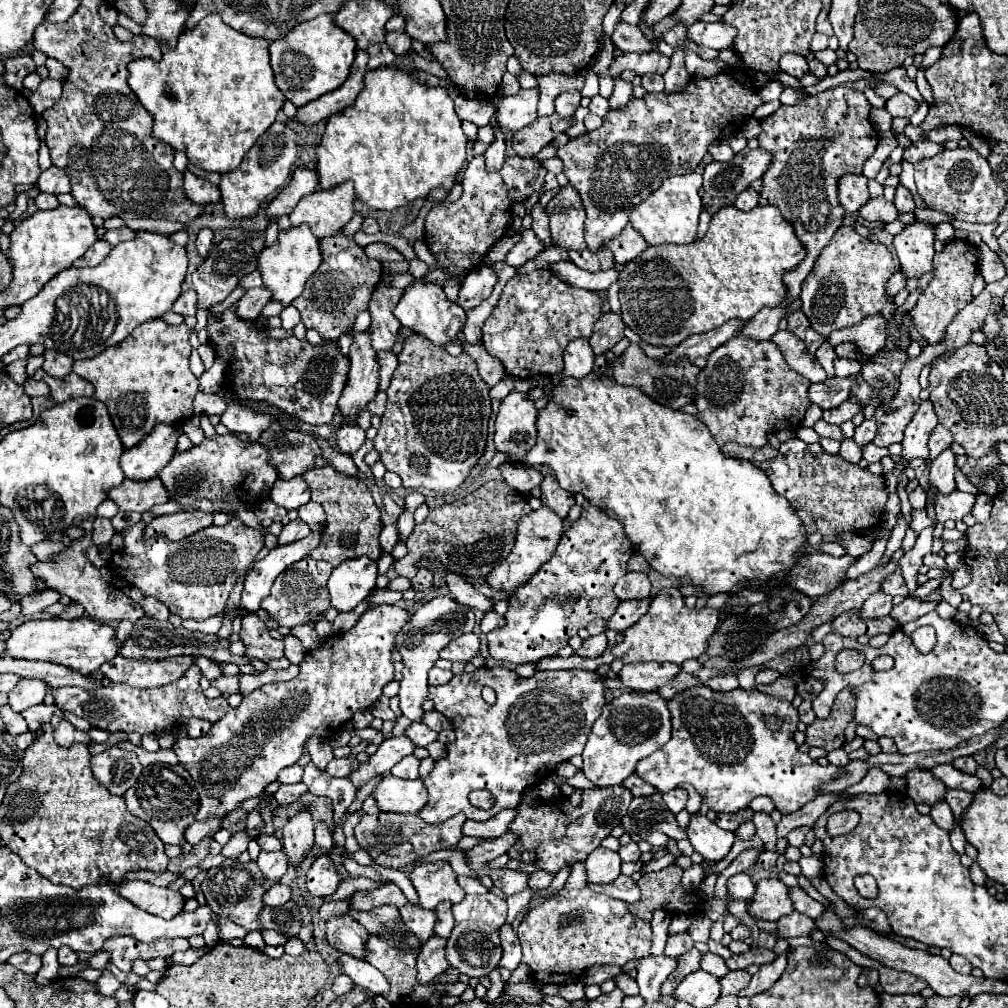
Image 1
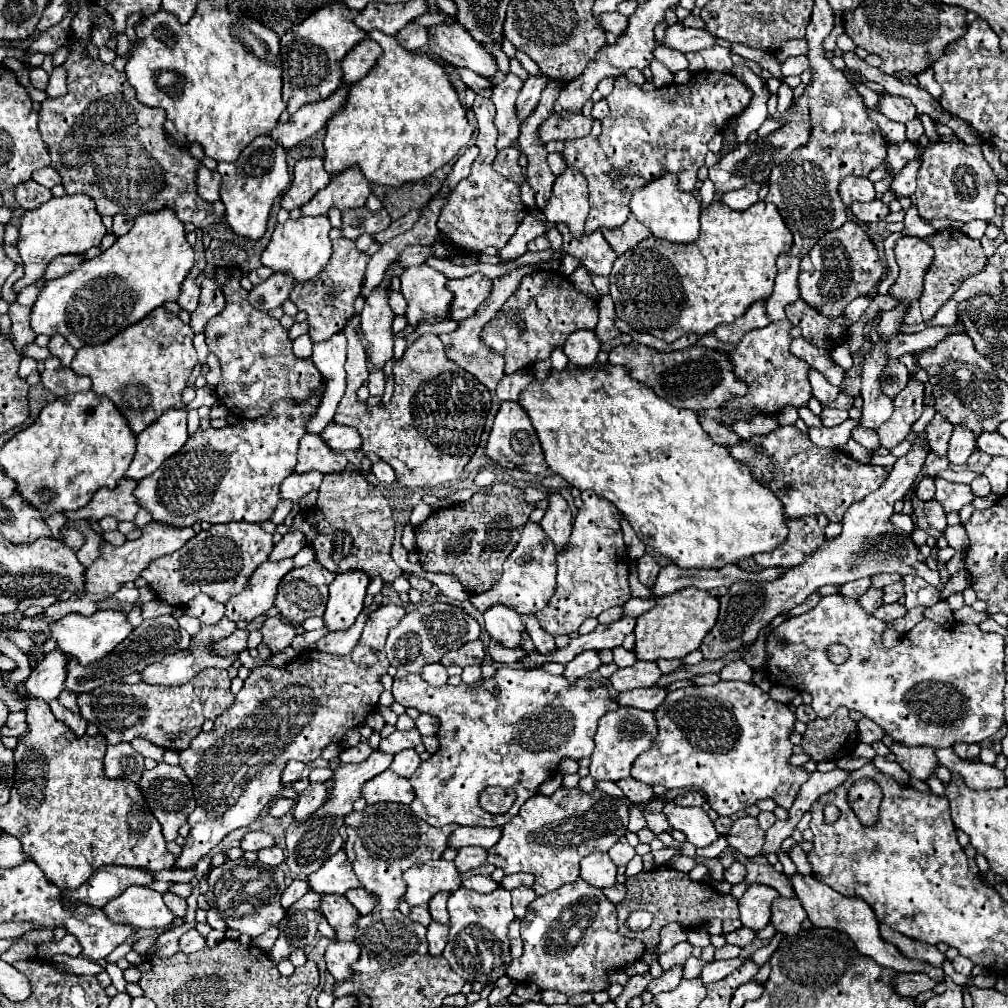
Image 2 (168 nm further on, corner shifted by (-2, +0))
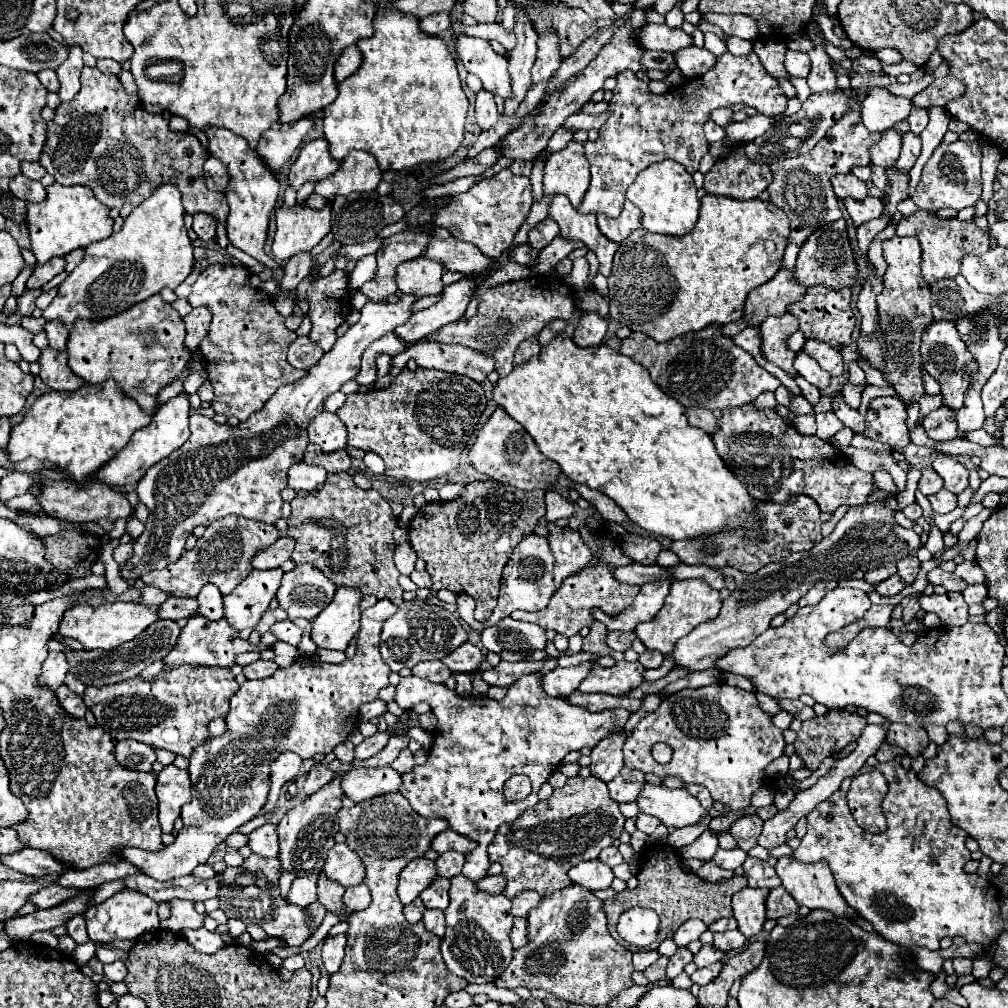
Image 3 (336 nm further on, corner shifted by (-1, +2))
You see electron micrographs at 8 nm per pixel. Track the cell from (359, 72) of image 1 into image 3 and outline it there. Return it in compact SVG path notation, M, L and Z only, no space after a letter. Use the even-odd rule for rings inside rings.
M317 112L299 118L285 132L279 128L271 128L261 136L257 152L261 152L261 158L269 164L269 168L277 172L285 162L289 162L293 152L299 148L303 138L313 128L315 120L317 120Z

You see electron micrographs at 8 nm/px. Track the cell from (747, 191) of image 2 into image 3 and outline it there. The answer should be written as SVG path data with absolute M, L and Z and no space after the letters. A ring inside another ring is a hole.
M735 144L729 156L715 162L705 174L705 192L711 196L729 196L735 200L757 198L771 182L767 164L753 164L743 156L743 144Z

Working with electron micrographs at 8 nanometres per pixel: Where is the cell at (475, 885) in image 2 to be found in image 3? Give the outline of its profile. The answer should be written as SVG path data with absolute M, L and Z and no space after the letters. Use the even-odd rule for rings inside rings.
M539 672L521 676L509 686L503 700L459 696L445 684L433 684L417 676L401 678L397 684L393 700L403 710L407 710L407 704L427 702L439 720L433 730L433 748L427 762L401 776L401 794L419 816L443 818L449 822L451 830L479 842L479 846L469 852L463 866L463 876L473 882L489 876L491 862L487 858L487 846L497 828L513 822L527 808L537 804L541 784L557 770L565 754L571 750L593 748L609 728L617 728L617 724L629 720L625 708L591 712L583 706L569 704L567 698L547 696L541 680L543 674ZM513 774L525 774L531 780L533 792L523 802L505 802L503 798L503 784Z

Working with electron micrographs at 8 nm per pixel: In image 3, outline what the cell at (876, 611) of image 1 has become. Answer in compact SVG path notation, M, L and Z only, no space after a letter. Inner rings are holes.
M907 556L905 560L901 560L901 564L897 564L897 574L901 576L901 580L909 586L915 578L917 578L917 572L919 572L919 566L921 562L917 560L917 556Z

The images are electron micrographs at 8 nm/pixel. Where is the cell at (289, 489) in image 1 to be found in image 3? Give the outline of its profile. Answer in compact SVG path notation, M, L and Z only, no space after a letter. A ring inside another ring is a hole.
M303 462L291 466L287 474L289 474L289 488L305 490L305 492L315 490L317 486L321 486L325 482L325 476L327 476L325 468L321 468L321 466L307 466Z

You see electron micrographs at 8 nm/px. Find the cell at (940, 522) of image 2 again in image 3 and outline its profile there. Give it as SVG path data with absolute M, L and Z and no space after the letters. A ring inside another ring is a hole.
M939 490L937 494L929 496L929 502L935 514L949 514L957 506L957 496L953 496L949 490Z

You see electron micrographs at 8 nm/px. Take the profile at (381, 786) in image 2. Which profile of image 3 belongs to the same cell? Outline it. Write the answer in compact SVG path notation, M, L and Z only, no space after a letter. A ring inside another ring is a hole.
M391 766L351 768L343 776L343 792L353 802L363 802L387 792L399 792L403 780Z

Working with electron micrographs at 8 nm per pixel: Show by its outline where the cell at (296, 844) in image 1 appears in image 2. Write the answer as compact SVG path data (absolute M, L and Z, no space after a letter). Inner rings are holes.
M310 782L310 786L300 792L298 796L298 802L294 806L294 818L296 822L304 822L312 816L312 812L316 812L328 798L328 790L326 790L326 784L322 782Z

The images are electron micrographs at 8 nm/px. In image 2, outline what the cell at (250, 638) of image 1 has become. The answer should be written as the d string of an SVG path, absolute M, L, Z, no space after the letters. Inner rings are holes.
M268 618L264 622L264 626L260 628L260 632L264 636L264 644L268 644L268 648L274 654L288 648L292 644L292 640L298 636L298 632L290 624L282 622L280 618Z

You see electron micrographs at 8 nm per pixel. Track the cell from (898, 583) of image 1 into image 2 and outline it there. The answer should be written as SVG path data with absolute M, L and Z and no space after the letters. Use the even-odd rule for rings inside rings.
M876 574L876 576L872 576L872 586L874 588L884 588L884 586L888 586L888 584L892 584L892 582L898 582L902 576L898 576L898 574Z

